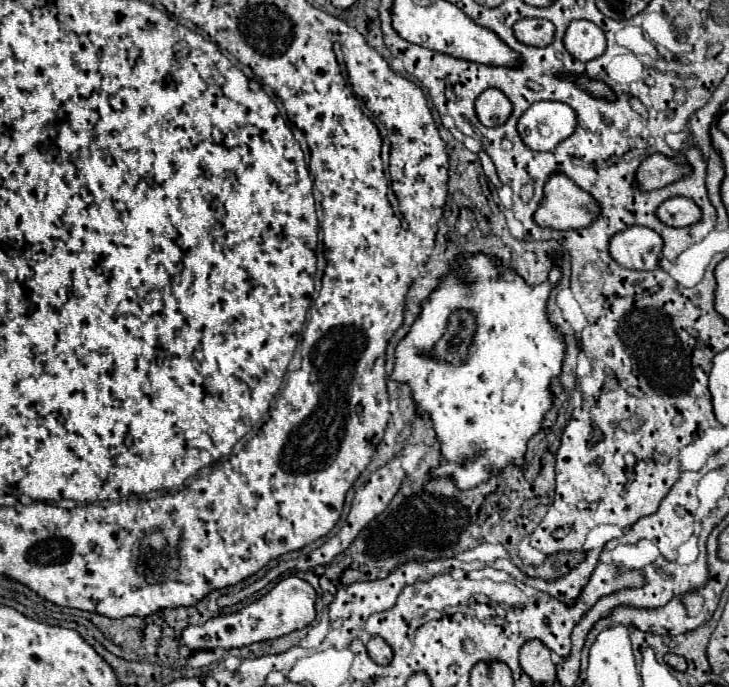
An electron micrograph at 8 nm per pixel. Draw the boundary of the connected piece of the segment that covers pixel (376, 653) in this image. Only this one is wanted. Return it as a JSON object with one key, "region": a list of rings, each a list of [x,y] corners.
{"region":[[[373,636],[373,640],[367,642],[367,650],[369,650],[369,656],[381,666],[387,666],[393,660],[391,646],[385,644],[385,640],[381,640],[379,636]]]}

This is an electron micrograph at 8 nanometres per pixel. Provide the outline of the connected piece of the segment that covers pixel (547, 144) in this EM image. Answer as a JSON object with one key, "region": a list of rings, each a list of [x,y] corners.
{"region":[[[535,102],[519,120],[519,134],[531,150],[553,150],[577,128],[577,114],[563,102]]]}

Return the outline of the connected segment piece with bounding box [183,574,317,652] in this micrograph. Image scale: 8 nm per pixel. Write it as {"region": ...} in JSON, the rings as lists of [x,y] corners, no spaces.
{"region":[[[291,574],[281,582],[277,582],[271,592],[251,602],[249,606],[239,608],[237,612],[231,614],[219,614],[201,626],[187,626],[183,630],[183,644],[193,652],[215,648],[229,650],[229,648],[243,648],[253,642],[263,642],[269,638],[279,638],[291,634],[293,630],[309,626],[315,620],[315,602],[317,602],[315,588],[309,582],[301,580],[299,576]]]}

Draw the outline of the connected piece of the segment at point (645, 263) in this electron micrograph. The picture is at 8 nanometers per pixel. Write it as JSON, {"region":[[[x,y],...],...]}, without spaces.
{"region":[[[631,226],[611,240],[611,256],[623,268],[655,270],[661,260],[663,238],[645,226]]]}

